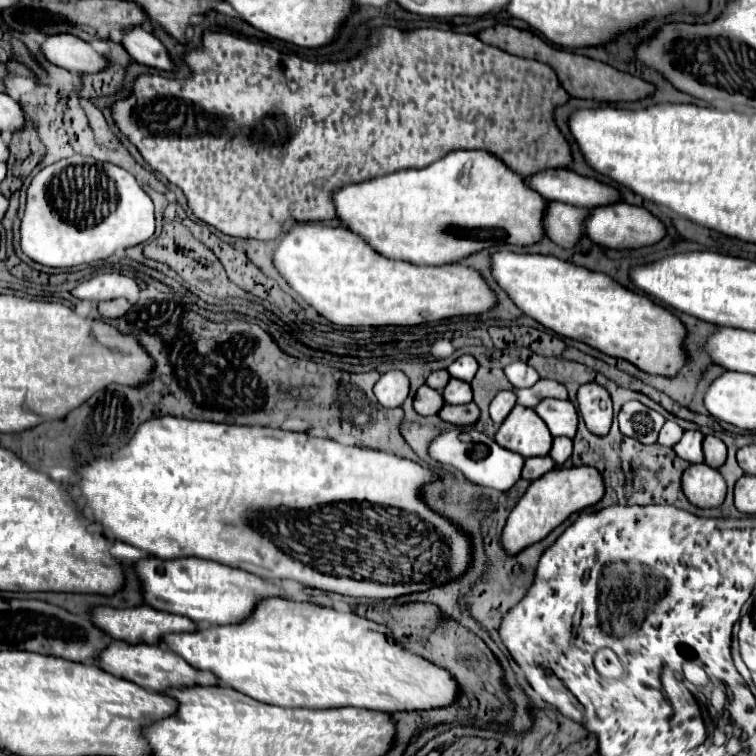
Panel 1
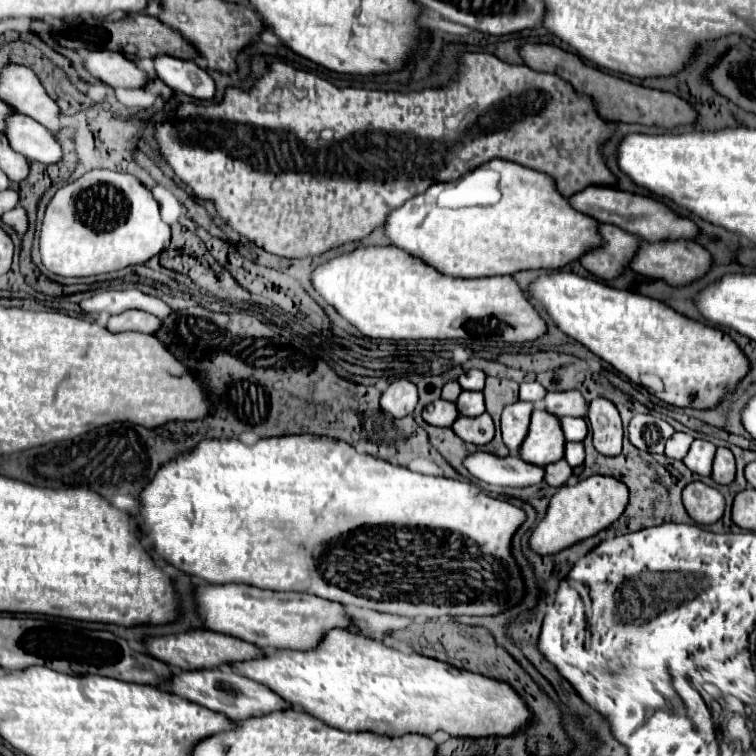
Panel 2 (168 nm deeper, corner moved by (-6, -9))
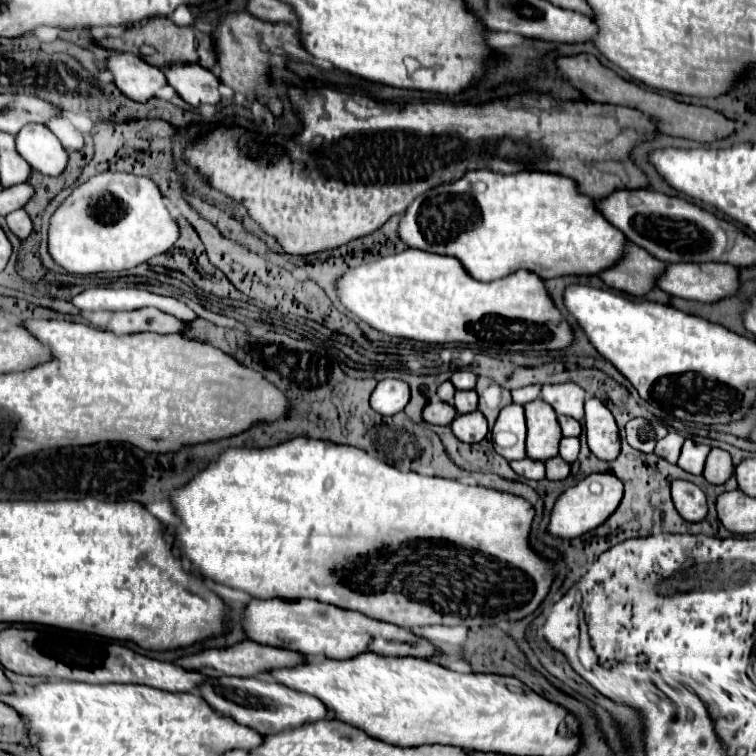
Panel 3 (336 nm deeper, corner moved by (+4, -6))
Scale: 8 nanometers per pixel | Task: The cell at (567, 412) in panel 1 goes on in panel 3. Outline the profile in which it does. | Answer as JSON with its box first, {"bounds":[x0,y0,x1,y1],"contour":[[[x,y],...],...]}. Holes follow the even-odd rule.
{"bounds":[558,415,582,437],"contour":[[[560,415],[560,417],[558,417],[558,423],[560,423],[560,427],[562,427],[562,435],[564,435],[564,437],[578,437],[580,431],[582,431],[580,423],[578,423],[576,419],[572,419],[572,417]]]}

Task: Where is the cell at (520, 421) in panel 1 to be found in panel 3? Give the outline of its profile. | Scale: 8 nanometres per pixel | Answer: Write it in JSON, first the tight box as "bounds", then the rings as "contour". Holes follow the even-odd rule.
{"bounds":[524,399,562,461],"contour":[[[542,399],[530,401],[528,405],[524,405],[524,409],[526,409],[526,425],[528,425],[526,457],[536,461],[546,461],[556,457],[562,431],[556,421],[554,409]]]}

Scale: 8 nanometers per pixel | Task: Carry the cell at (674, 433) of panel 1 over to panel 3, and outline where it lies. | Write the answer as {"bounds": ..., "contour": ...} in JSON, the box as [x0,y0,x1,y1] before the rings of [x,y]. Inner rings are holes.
{"bounds":[654,431,684,463],"contour":[[[670,431],[664,439],[660,439],[656,443],[654,453],[658,457],[670,461],[670,463],[676,463],[678,461],[678,455],[680,455],[680,449],[682,449],[682,443],[684,443],[684,437],[678,435],[678,433],[674,433],[674,431]]]}

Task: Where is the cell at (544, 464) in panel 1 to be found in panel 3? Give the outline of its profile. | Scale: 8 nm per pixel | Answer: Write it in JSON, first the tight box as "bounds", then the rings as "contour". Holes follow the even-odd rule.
{"bounds":[544,457,570,481],"contour":[[[552,457],[544,465],[546,465],[546,479],[550,479],[550,481],[566,479],[570,473],[570,465],[560,457]]]}

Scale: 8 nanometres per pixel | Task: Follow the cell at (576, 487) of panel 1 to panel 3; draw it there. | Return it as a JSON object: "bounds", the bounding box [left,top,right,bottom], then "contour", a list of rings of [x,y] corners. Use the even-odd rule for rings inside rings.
{"bounds":[548,473,624,539],"contour":[[[592,473],[584,477],[580,483],[576,483],[574,487],[568,487],[556,499],[552,513],[550,513],[548,533],[554,537],[562,537],[562,539],[574,539],[600,527],[604,519],[608,519],[608,515],[612,515],[616,507],[620,505],[622,493],[624,493],[624,485],[612,473]]]}

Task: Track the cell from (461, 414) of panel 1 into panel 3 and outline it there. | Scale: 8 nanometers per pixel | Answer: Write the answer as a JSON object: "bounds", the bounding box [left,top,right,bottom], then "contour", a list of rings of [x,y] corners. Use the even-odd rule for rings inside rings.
{"bounds":[450,411,488,443],"contour":[[[480,411],[458,415],[450,423],[450,429],[464,443],[480,443],[486,437],[486,433],[488,433],[486,419],[484,419],[484,415]]]}

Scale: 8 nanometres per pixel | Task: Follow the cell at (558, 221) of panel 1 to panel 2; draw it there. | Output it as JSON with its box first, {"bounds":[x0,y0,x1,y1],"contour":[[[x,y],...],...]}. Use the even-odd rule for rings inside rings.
{"bounds":[580,224,638,280],"contour":[[[600,224],[600,236],[604,244],[590,250],[580,262],[594,276],[614,280],[630,266],[630,258],[634,258],[634,250],[638,250],[638,238],[612,224]]]}

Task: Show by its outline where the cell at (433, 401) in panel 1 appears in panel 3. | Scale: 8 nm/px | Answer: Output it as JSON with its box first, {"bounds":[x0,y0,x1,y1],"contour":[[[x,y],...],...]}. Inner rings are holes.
{"bounds":[422,399,456,425],"contour":[[[432,399],[422,411],[422,419],[430,425],[450,425],[456,415],[456,409],[440,399]]]}

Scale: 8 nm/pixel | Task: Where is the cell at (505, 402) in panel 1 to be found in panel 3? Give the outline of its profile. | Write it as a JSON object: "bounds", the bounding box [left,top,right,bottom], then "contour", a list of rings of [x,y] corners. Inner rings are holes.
{"bounds":[492,403,526,459],"contour":[[[518,403],[506,405],[492,429],[492,441],[496,453],[504,459],[524,459],[524,437],[526,437],[526,423],[524,423],[524,407]]]}

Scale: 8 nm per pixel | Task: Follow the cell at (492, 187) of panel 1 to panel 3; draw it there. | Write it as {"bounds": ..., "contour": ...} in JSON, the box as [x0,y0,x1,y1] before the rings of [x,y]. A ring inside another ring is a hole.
{"bounds":[398,169,622,281],"contour":[[[490,169],[468,171],[462,179],[446,185],[438,185],[424,195],[418,195],[414,203],[404,211],[398,223],[398,237],[414,249],[428,253],[456,257],[468,275],[478,281],[494,281],[498,277],[512,275],[520,269],[532,271],[542,279],[560,275],[596,275],[600,267],[608,267],[616,255],[620,255],[622,231],[612,227],[594,207],[590,197],[580,195],[574,189],[574,181],[556,173],[520,171],[520,173],[496,173]],[[484,181],[488,187],[484,193],[476,193],[472,183]]]}

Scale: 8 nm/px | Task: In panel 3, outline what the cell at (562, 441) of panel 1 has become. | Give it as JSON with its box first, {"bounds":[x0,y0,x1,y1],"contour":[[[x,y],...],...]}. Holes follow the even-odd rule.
{"bounds":[560,437,580,463],"contour":[[[562,437],[560,441],[560,457],[568,463],[574,463],[580,451],[580,441],[576,437]]]}

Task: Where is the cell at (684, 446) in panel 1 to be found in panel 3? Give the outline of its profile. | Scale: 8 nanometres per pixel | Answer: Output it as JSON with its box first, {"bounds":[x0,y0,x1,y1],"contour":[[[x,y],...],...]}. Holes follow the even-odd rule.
{"bounds":[678,439,710,475],"contour":[[[686,439],[680,459],[678,459],[678,465],[692,475],[700,475],[704,469],[704,461],[706,461],[708,451],[710,451],[708,445],[700,445],[700,443],[694,443],[692,439]]]}

